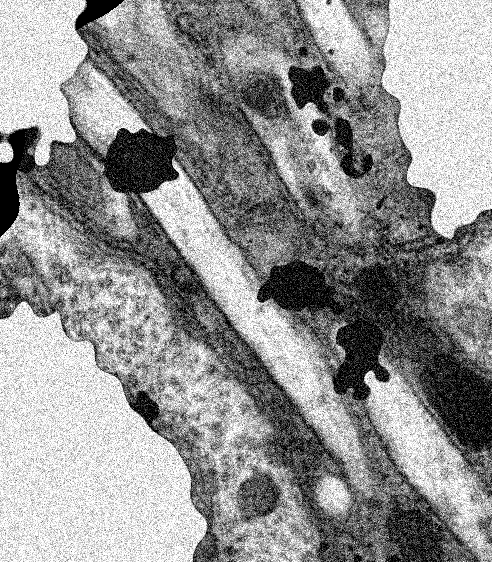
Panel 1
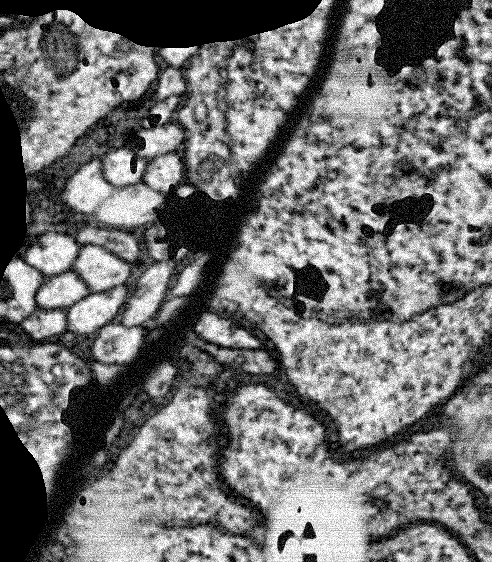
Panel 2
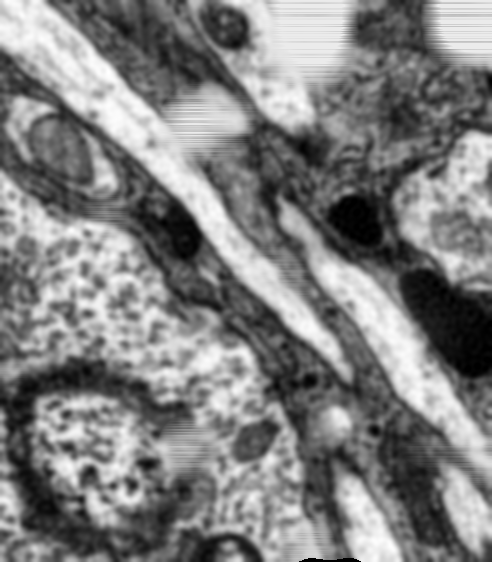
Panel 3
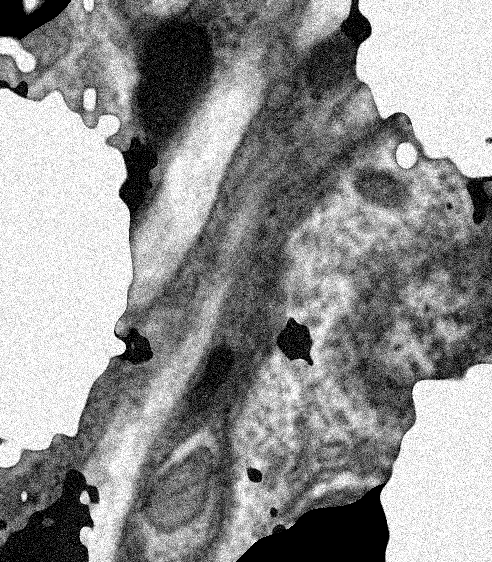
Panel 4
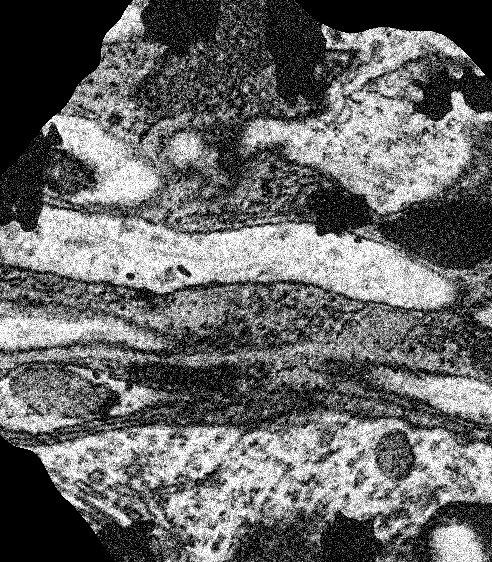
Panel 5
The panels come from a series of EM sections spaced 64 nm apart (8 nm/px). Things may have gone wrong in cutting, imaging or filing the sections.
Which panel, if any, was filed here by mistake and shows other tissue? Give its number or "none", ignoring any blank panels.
2

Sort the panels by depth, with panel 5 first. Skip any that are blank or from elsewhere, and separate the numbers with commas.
5, 4, 3, 1

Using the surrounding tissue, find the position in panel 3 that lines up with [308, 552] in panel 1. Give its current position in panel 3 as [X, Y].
[299, 483]

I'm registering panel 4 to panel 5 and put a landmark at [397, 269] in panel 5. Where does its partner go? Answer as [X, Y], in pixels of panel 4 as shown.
[196, 151]

